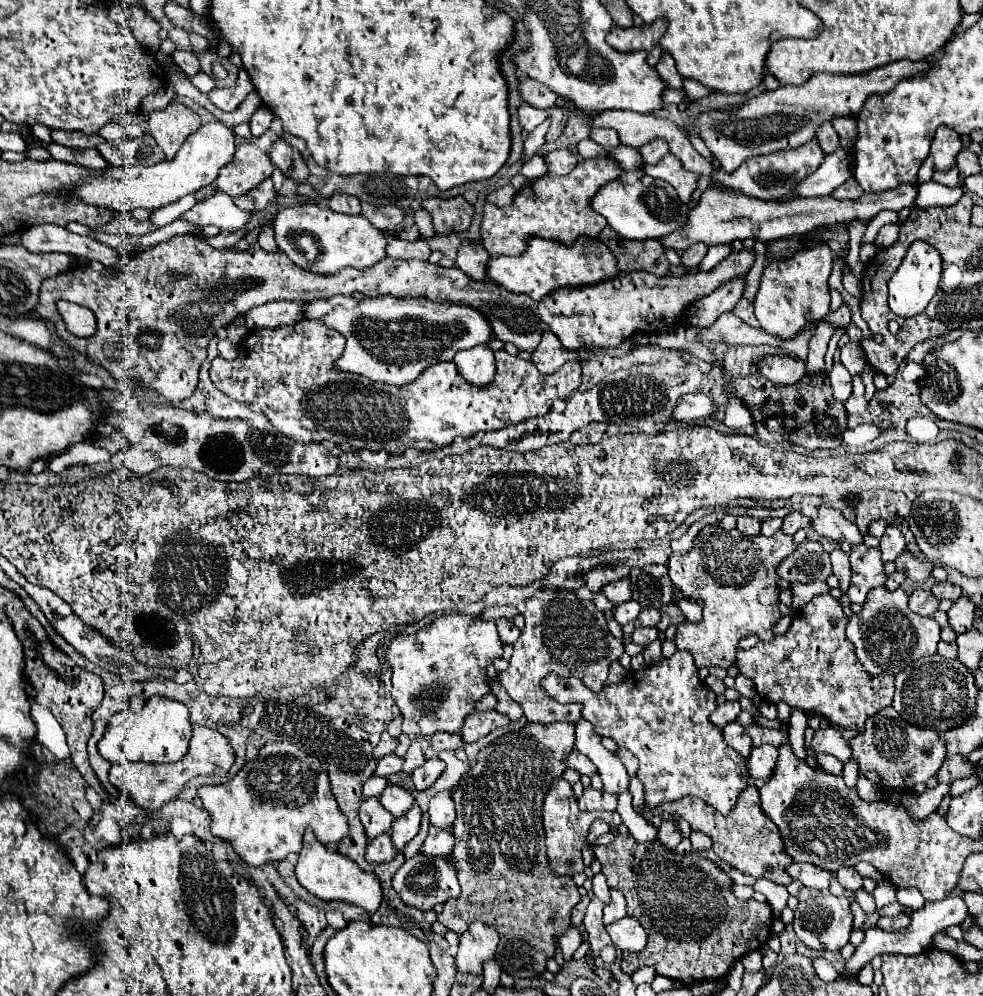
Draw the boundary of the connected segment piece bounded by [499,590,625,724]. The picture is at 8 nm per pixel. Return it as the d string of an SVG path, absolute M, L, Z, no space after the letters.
M539 590L525 602L525 630L513 644L513 656L507 672L499 672L501 686L509 696L523 708L527 722L553 724L553 722L575 722L581 718L577 704L559 704L549 700L539 688L539 680L547 672L559 672L561 676L575 676L583 680L591 690L599 692L607 680L611 662L619 660L623 640L611 636L603 612L593 602L577 598L565 590Z

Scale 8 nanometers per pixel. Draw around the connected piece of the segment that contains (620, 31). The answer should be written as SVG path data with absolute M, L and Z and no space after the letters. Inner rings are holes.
M657 18L653 24L647 26L631 26L631 28L619 28L617 24L611 28L607 36L607 44L619 52L635 52L635 50L645 50L647 62L655 66L661 56L661 44L659 38L667 30L667 20Z

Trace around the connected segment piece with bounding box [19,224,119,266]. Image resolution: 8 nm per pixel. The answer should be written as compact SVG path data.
M57 224L31 226L19 232L19 244L29 252L63 252L85 256L89 260L99 260L103 266L119 264L119 254L115 248L109 248L89 236L71 234L67 228Z

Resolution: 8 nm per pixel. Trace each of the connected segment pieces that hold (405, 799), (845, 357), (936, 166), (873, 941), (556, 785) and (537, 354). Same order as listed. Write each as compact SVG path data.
M387 784L387 786L385 786L385 790L383 790L383 792L381 792L381 796L379 796L381 806L383 806L387 812L391 812L391 814L393 814L393 818L403 816L403 814L411 808L413 800L415 800L415 798L413 798L413 794L411 794L411 792L407 792L405 788L397 786L397 784Z
M849 342L841 348L841 362L849 370L851 376L861 376L863 366L865 366L862 348L854 342Z
M941 126L935 132L929 156L925 158L925 162L919 168L919 182L929 182L933 172L937 172L937 170L955 168L955 158L959 152L961 152L961 136L955 130Z
M943 898L939 902L927 902L925 908L921 910L915 910L911 914L911 926L903 932L883 932L881 928L877 926L871 926L865 930L865 940L855 948L855 954L845 962L845 974L849 976L857 976L859 970L869 964L875 956L881 956L881 954L919 954L919 952L925 952L929 950L929 940L933 938L933 934L937 934L939 930L947 930L949 926L953 924L961 924L965 918L967 918L967 906L963 904L961 898Z
M563 778L555 780L543 800L543 826L545 826L545 846L547 846L547 860L549 868L555 874L577 874L583 872L585 864L581 858L581 848L587 842L589 828L593 820L603 820L607 824L615 824L613 812L581 812L577 808L577 800L573 796L571 784Z
M545 332L539 348L533 352L533 364L537 366L537 370L543 374L551 374L569 360L579 360L579 356L571 356L571 352L563 352L559 340L555 340L551 332Z

